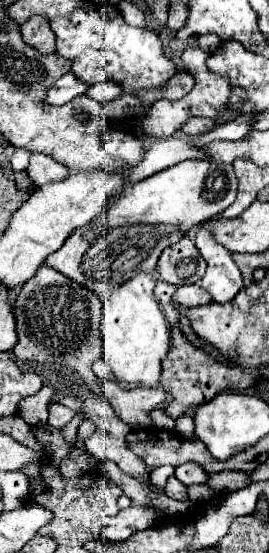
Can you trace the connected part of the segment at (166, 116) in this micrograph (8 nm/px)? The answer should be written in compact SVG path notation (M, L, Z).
M189 45L183 49L181 53L181 61L183 67L193 75L195 79L195 87L189 95L185 95L179 101L167 101L167 99L159 99L153 103L153 109L149 109L149 113L145 115L145 119L141 121L143 125L143 135L147 137L155 137L155 139L163 139L163 137L171 137L175 135L183 123L189 117L209 117L209 119L219 119L225 111L227 111L227 99L229 99L229 81L227 77L219 77L215 73L211 73L205 65L209 53L205 53L203 49L199 49L197 45Z

